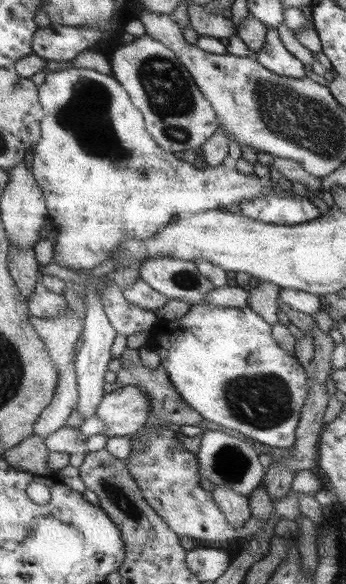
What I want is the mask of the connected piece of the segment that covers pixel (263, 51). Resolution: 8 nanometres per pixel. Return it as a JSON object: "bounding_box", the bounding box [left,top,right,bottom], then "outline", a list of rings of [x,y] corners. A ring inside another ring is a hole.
{"bounding_box":[256,26,304,78],"outline":[[[266,26],[266,42],[256,54],[256,60],[268,70],[292,78],[304,78],[304,64],[282,44],[278,30]]]}

